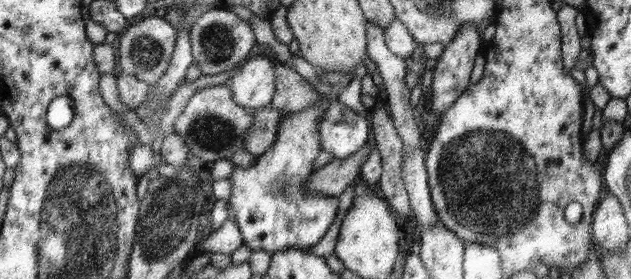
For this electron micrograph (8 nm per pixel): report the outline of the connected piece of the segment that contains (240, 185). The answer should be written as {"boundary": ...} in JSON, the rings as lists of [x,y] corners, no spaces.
{"boundary":[[[314,86],[313,89],[319,94],[319,100],[298,112],[282,112],[275,143],[266,152],[257,156],[256,162],[252,166],[235,166],[234,172],[228,178],[233,186],[228,202],[234,210],[234,218],[239,226],[243,244],[252,251],[266,250],[272,254],[288,248],[311,248],[324,238],[326,232],[330,230],[332,222],[336,220],[338,197],[328,194],[313,194],[303,188],[305,180],[316,172],[312,165],[321,151],[319,147],[319,142],[322,141],[320,139],[320,122],[327,116],[326,112],[332,98],[336,98],[336,94],[332,91],[330,94],[324,94],[317,91]]]}

